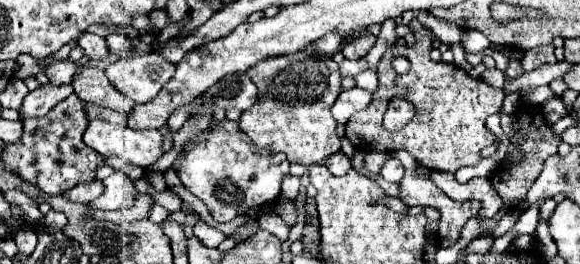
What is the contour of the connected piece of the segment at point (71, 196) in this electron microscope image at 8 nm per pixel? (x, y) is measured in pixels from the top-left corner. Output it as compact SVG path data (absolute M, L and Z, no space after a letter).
M95 179L89 183L76 185L76 187L73 187L66 192L66 197L72 202L87 205L89 202L98 198L103 192L104 186L102 182Z

